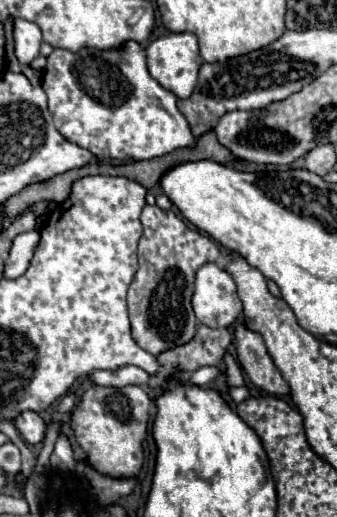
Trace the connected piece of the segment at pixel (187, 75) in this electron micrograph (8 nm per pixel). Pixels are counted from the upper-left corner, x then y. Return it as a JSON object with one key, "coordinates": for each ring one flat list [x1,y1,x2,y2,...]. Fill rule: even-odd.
{"coordinates":[[168,34,162,36,146,46,146,58,148,58,148,72,170,92,174,92,178,98,188,98,198,80,200,70,200,52,198,52,198,40,194,34]]}

